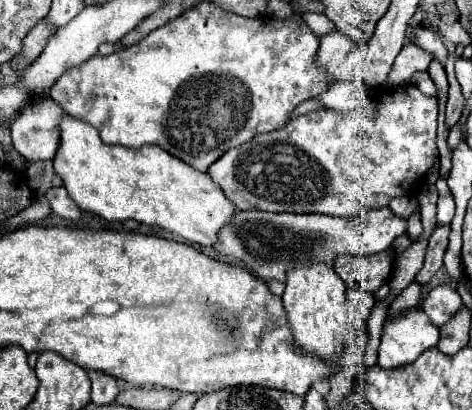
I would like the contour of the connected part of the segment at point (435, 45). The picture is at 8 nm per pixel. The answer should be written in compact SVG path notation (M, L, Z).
M416 24L416 30L412 32L410 42L416 44L418 48L422 48L422 50L432 52L440 62L446 62L446 58L448 58L448 52L446 52L442 40L440 40L438 34L436 34L434 30L430 30L426 24Z

